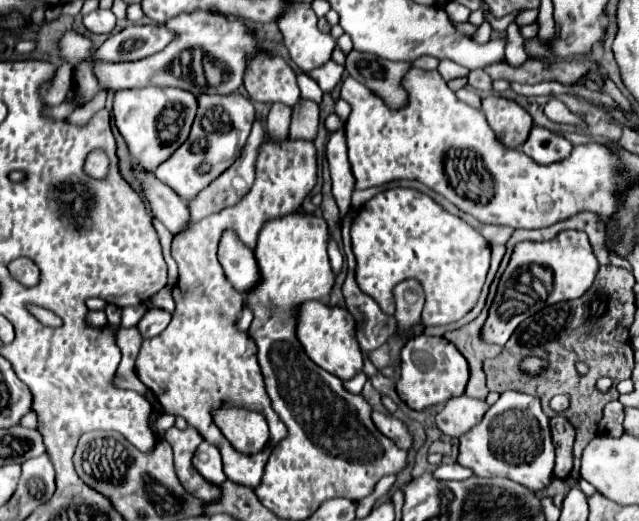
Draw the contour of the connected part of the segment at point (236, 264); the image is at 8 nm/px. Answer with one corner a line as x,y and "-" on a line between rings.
224,234
218,248
218,260
228,282
240,292
248,294
260,282
260,270
250,248
246,248
236,234

